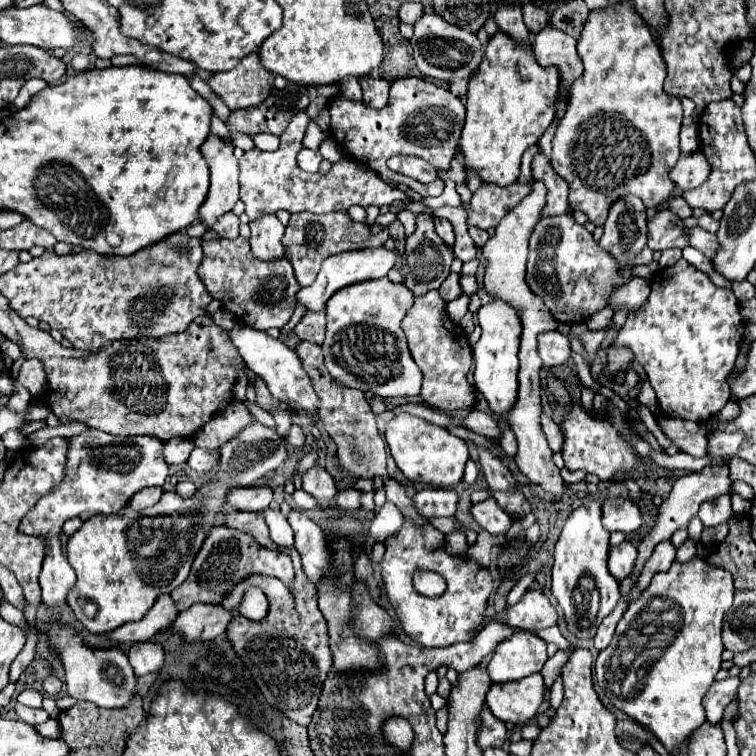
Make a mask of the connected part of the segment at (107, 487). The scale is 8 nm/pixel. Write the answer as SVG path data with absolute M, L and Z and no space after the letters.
M87 429L67 439L67 465L63 481L53 487L51 493L41 497L19 525L21 533L43 537L47 541L47 553L39 575L45 605L63 607L67 603L65 593L75 585L75 571L61 553L63 523L81 515L117 513L137 491L145 487L161 487L169 475L169 467L163 461L161 451L163 443L153 437L121 437L97 429Z

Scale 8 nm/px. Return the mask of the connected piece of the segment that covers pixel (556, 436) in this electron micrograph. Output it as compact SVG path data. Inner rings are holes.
M541 415L541 427L543 427L543 433L545 433L547 441L549 441L549 447L551 447L555 453L559 453L561 447L563 447L561 427L559 427L553 419L549 419L549 417L545 417L545 415Z

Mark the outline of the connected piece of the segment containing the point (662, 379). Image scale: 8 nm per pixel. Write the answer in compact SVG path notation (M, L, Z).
M679 259L673 267L667 267L667 269L661 269L653 279L651 279L651 293L643 305L643 309L637 309L635 313L631 313L623 325L623 329L617 332L617 336L613 341L613 345L627 345L633 353L635 353L635 359L639 361L639 365L643 367L647 377L649 377L649 383L657 395L657 403L661 407L661 411L667 415L667 417L679 417L679 419L689 419L689 421L707 421L709 417L717 415L725 403L729 401L729 389L727 389L727 375L731 373L733 365L735 365L735 359L739 355L739 341L743 337L743 317L739 313L739 301L737 297L733 295L733 291L727 291L727 289L719 289L711 283L709 275L695 269L693 265L689 265L685 259Z

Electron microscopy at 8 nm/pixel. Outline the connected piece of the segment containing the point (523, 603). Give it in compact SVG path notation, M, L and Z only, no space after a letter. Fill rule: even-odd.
M527 591L517 605L503 609L491 619L525 631L539 631L555 625L557 613L543 591Z

